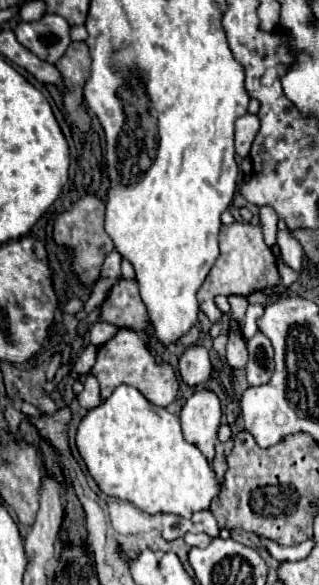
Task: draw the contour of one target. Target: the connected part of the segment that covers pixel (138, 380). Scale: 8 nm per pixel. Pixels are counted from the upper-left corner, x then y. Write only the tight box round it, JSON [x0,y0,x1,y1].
[91,328,179,406]

